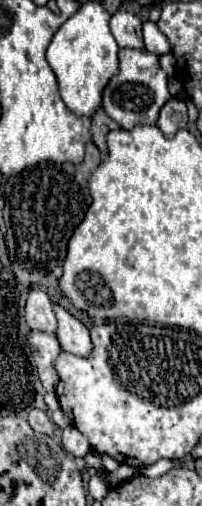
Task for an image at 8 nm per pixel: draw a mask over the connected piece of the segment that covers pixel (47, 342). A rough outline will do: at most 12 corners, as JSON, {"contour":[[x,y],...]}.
{"contour":[[32,330],[26,340],[46,392],[54,392],[58,374],[56,336]]}

